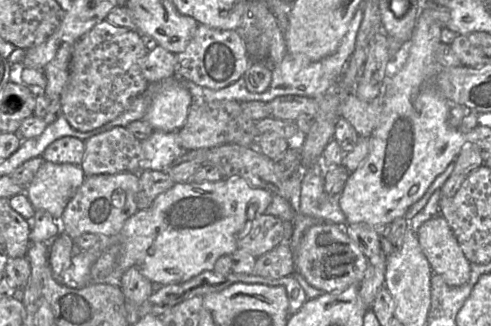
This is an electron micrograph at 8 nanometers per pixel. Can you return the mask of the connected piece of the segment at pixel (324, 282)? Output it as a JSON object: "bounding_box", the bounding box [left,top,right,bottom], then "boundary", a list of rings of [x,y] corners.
{"bounding_box":[294,223,368,293],"boundary":[[[333,223],[311,226],[294,253],[295,270],[316,289],[325,293],[338,292],[350,285],[359,285],[364,278],[368,261],[343,227]]]}

